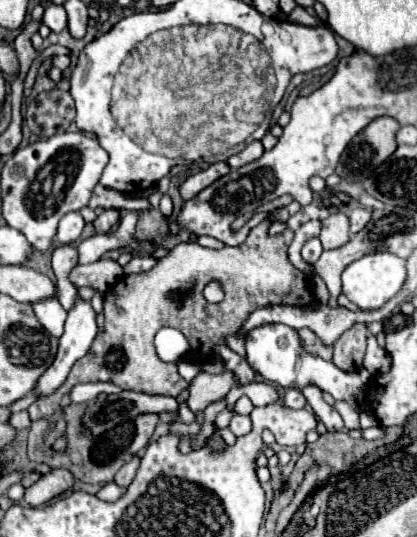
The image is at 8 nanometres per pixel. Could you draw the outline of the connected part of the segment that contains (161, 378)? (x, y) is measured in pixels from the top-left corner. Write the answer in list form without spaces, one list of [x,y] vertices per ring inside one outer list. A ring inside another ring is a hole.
[[[270,218],[260,222],[246,242],[236,248],[224,246],[222,250],[212,250],[198,248],[198,242],[178,244],[168,256],[160,258],[150,272],[122,276],[104,296],[104,334],[96,336],[92,350],[74,364],[68,380],[58,388],[58,394],[68,394],[76,382],[98,380],[112,382],[122,390],[178,396],[178,392],[184,390],[184,380],[180,378],[176,364],[162,362],[154,348],[154,334],[164,326],[172,326],[186,336],[194,360],[202,360],[202,356],[210,358],[214,352],[226,370],[238,374],[239,382],[254,382],[256,374],[250,364],[232,352],[224,338],[238,332],[250,310],[278,302],[302,306],[314,302],[308,276],[296,270],[286,256],[294,232],[288,228],[282,234],[270,236],[270,224]],[[210,280],[218,280],[224,288],[226,296],[220,304],[208,304],[202,298],[202,288]]]

